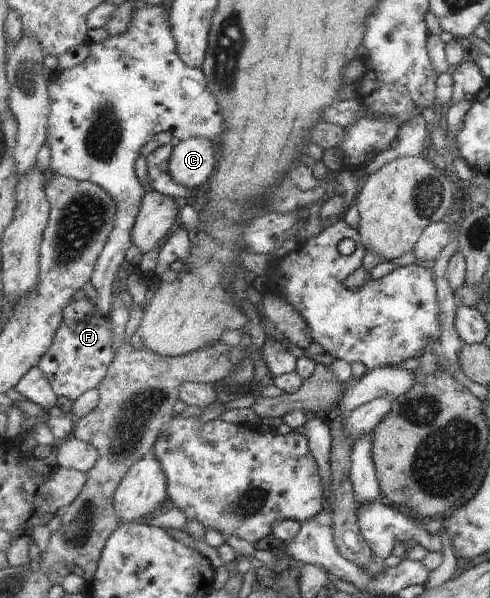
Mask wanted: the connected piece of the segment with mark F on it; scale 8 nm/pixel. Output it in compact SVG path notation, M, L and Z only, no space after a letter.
M81 295L72 301L63 311L64 323L53 339L53 346L39 363L41 371L49 379L49 384L58 397L65 397L74 403L87 391L98 389L108 375L109 367L116 358L113 347L113 331L111 319L106 316L101 308Z

